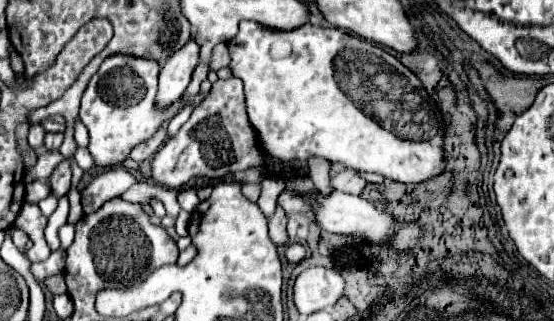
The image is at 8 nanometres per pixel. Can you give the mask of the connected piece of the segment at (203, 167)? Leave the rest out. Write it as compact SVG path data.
M219 79L217 83L213 83L207 101L201 101L201 105L197 105L191 113L189 121L177 131L177 135L169 137L167 143L153 155L151 179L169 189L179 189L193 177L231 177L247 167L265 165L263 149L259 149L257 145L259 141L255 129L249 125L245 111L245 93L241 79Z

